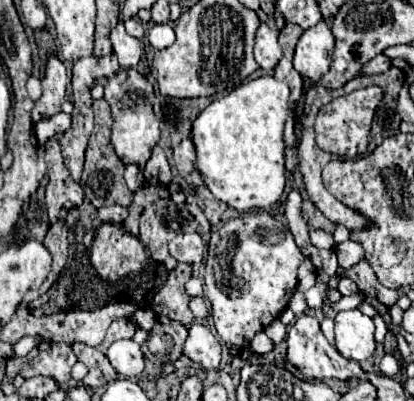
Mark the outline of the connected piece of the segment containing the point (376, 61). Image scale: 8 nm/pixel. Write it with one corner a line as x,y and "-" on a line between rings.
379,54
379,56
375,56
371,62
367,62
367,66
363,68
363,74
365,74
365,76
379,74
379,72
385,72
389,66
391,66
391,58
387,58
385,54

